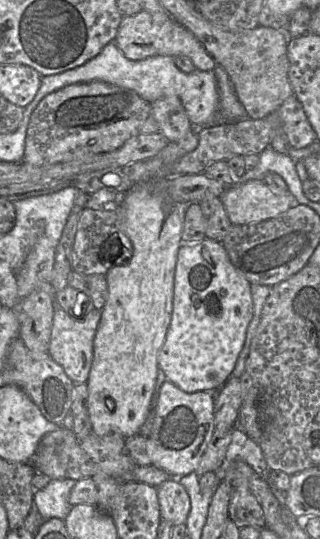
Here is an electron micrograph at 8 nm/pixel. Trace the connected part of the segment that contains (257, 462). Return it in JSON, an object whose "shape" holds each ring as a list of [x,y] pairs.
{"shape":[[[238,427],[233,429],[232,440],[225,455],[225,462],[235,460],[246,462],[260,476],[266,477],[270,471],[259,444]]]}

